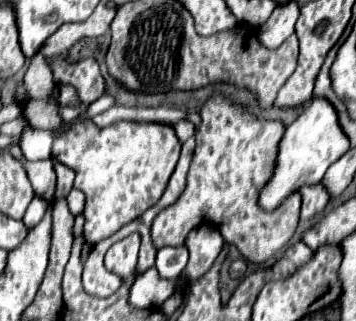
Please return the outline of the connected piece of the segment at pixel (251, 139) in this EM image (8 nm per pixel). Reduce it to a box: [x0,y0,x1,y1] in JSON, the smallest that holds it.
[152,96,300,264]

